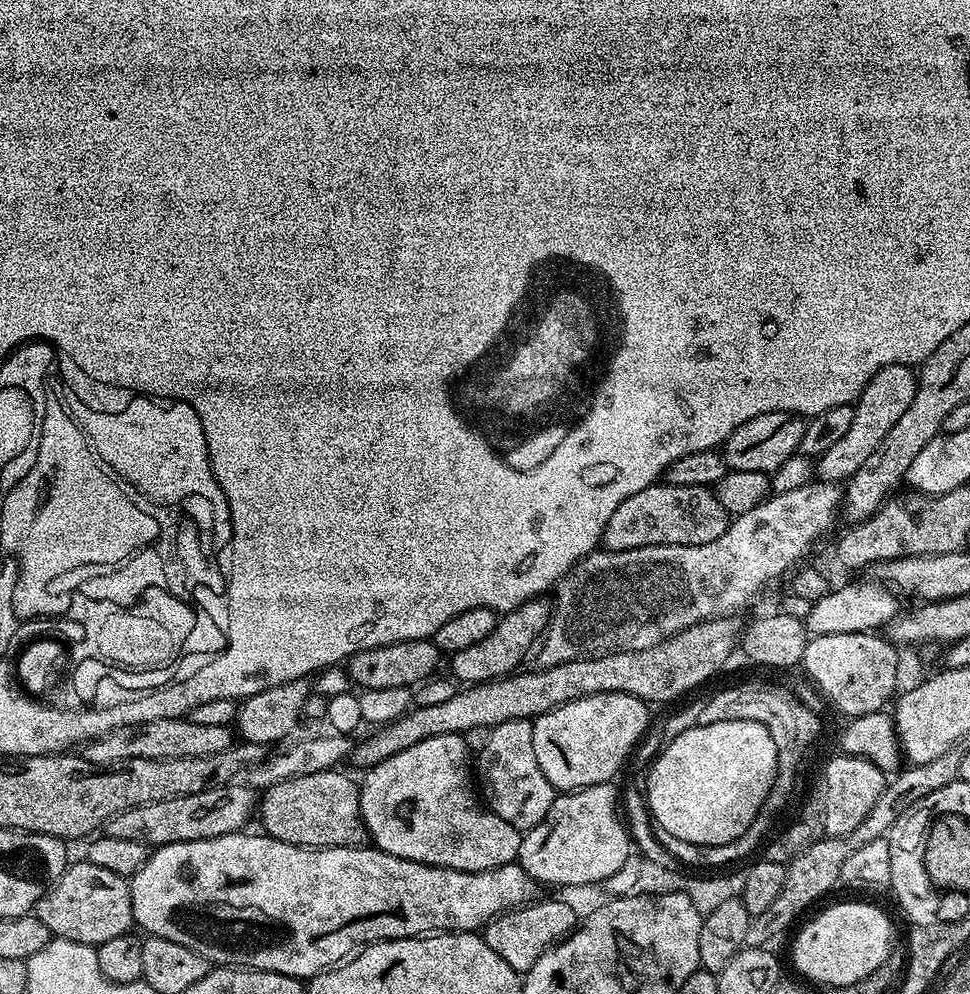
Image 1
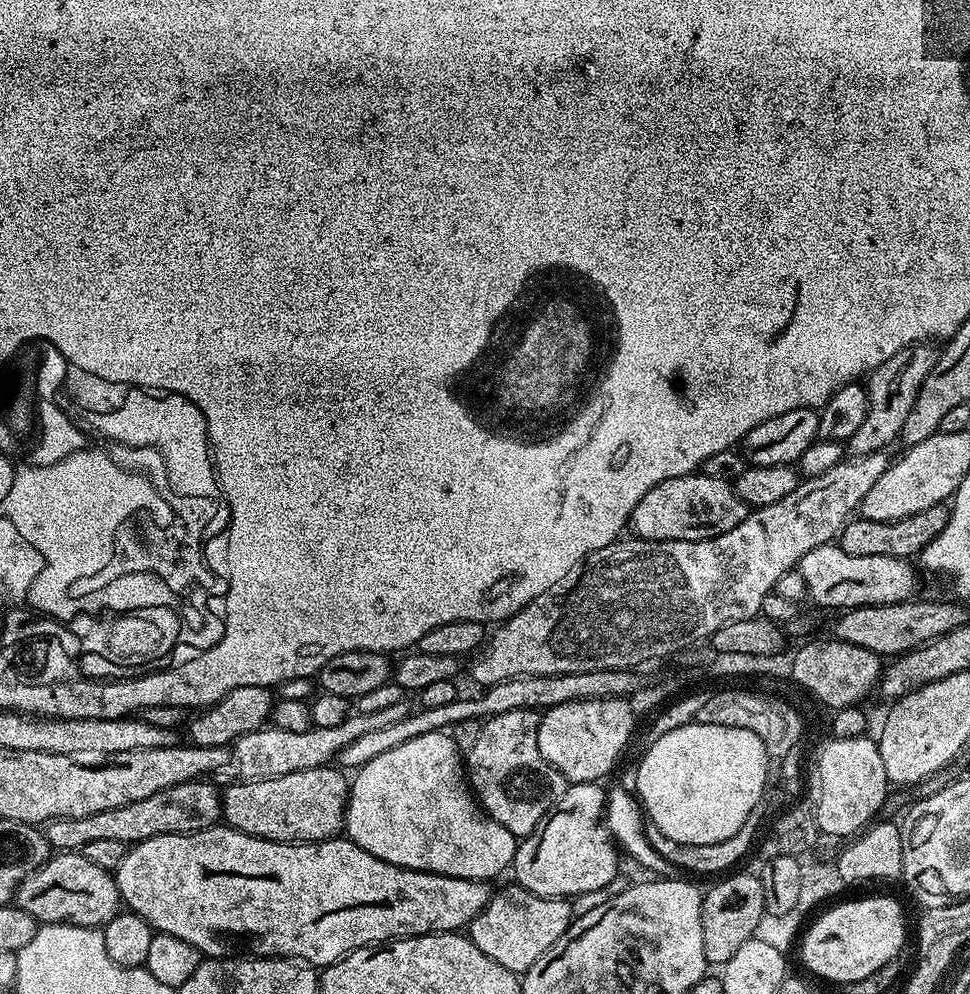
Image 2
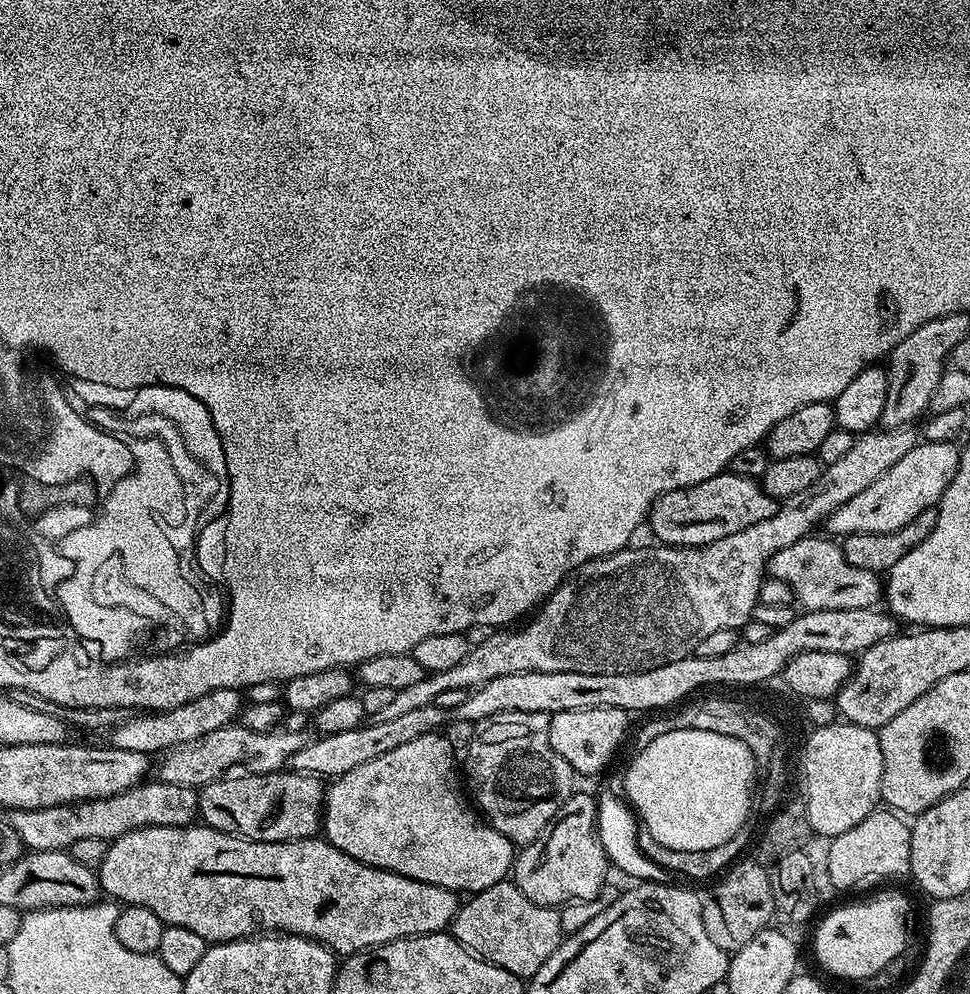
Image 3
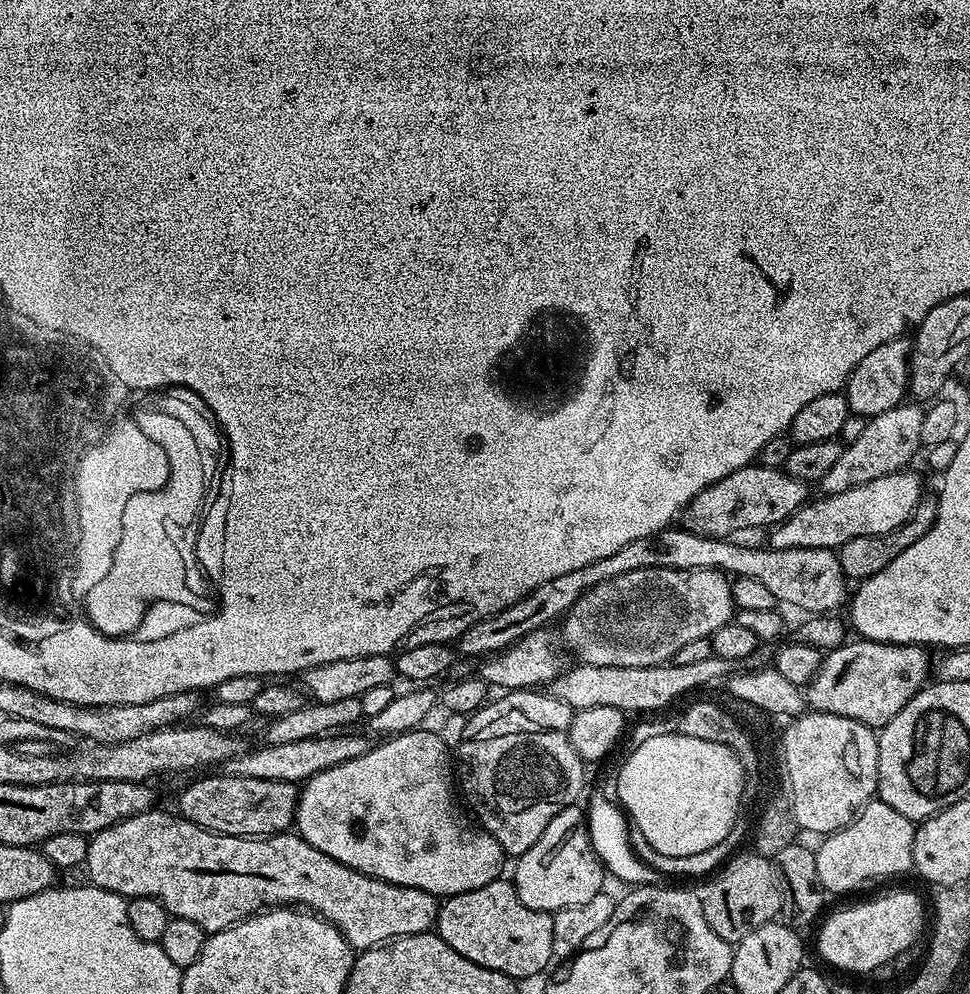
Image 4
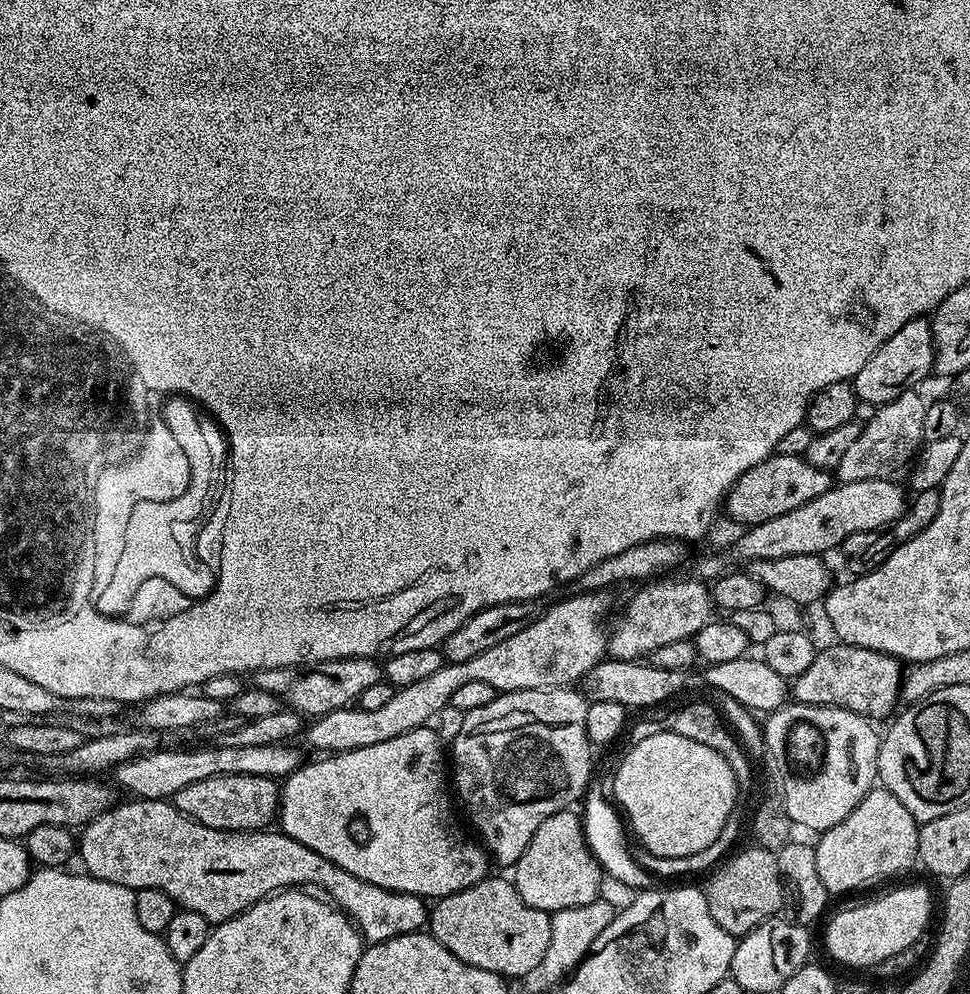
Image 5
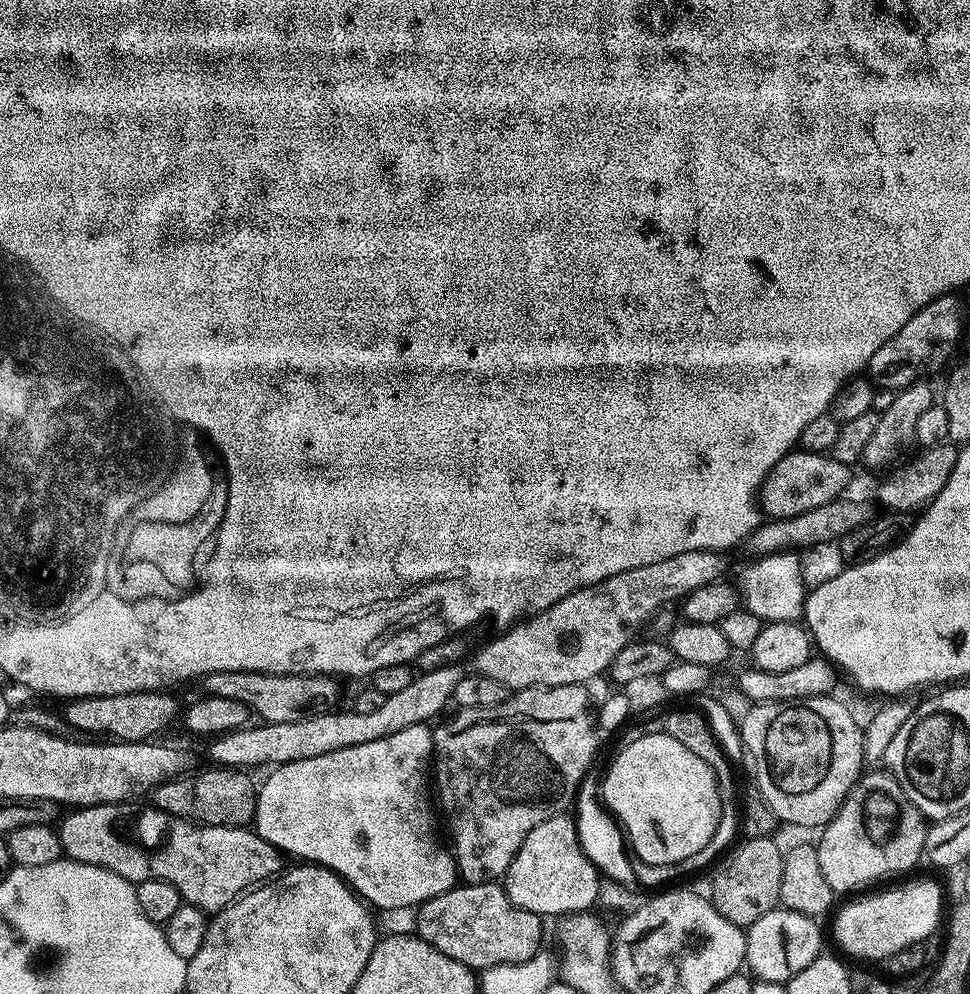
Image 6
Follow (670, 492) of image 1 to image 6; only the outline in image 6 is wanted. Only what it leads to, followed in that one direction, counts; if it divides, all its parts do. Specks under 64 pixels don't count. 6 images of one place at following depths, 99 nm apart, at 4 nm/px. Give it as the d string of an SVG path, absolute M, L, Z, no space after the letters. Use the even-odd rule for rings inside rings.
M790 451L768 471L768 477L760 485L758 507L765 517L774 520L806 514L806 510L814 510L818 506L826 506L832 500L841 499L847 493L844 491L852 480L852 472L849 465L838 462L830 454Z

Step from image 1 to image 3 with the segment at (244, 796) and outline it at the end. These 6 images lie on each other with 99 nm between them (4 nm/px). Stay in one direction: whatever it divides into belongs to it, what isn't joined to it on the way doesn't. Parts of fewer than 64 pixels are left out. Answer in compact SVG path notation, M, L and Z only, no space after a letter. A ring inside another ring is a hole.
M152 778L110 798L83 800L77 804L63 804L38 810L12 810L7 813L6 819L24 843L25 849L34 852L62 852L70 850L74 842L82 838L102 838L111 842L122 838L122 834L130 834L139 828L186 828L197 819L199 811L200 794L197 789L174 786L170 782Z

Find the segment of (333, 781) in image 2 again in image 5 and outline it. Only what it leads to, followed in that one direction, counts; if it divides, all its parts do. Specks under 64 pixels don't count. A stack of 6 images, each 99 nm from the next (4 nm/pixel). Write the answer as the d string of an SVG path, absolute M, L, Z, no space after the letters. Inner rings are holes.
M215 776L214 778L202 778L202 782L190 782L190 786L185 786L184 789L178 790L178 794L174 798L176 809L183 814L183 816L189 816L196 823L206 826L207 828L217 828L219 832L259 832L267 829L268 824L277 819L278 805L280 802L281 793L278 791L278 784L271 776Z

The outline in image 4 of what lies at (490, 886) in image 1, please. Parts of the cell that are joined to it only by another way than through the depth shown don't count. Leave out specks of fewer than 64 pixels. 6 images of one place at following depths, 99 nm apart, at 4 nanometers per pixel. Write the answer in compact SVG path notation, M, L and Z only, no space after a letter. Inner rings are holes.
M159 810L143 812L134 818L126 818L106 830L97 832L96 835L88 841L86 873L88 872L89 878L92 879L89 881L97 888L105 888L125 898L131 898L133 896L149 896L150 898L154 898L166 909L169 917L177 916L178 918L186 918L190 922L197 924L205 934L221 932L227 928L232 928L235 924L240 923L240 921L257 915L265 906L303 906L305 909L311 910L323 916L324 919L329 920L329 922L347 938L353 949L356 950L375 948L377 944L387 944L388 941L394 940L398 936L413 936L419 932L426 932L435 925L436 913L438 911L437 897L430 895L428 892L418 890L417 888L407 888L401 884L391 884L385 880L376 880L373 876L362 874L350 866L346 866L342 862L338 862L334 858L322 854L322 850L310 846L310 842L306 842L299 834L281 834L279 836L266 836L263 838L222 836L214 832L208 832L204 828L199 828L194 822L177 818L175 815L173 816L174 817L168 812L159 812Z

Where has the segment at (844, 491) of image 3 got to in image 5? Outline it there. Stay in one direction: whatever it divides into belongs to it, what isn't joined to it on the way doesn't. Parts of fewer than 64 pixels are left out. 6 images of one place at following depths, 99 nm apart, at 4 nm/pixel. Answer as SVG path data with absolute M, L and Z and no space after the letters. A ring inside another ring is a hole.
M909 390L890 403L879 405L874 418L862 424L858 439L846 449L842 462L838 462L834 470L835 479L839 483L886 480L895 477L899 468L909 467L910 461L925 443L924 423L929 401L923 400L918 393L919 391ZM699 579L692 580L660 580L645 583L632 596L632 601L624 608L624 613L620 616L620 621L613 626L612 632L606 636L606 652L613 660L635 660L651 657L654 650L662 646L669 645L670 642L679 640L692 640L702 626L706 626L714 612L714 605L710 595L710 588L707 583Z

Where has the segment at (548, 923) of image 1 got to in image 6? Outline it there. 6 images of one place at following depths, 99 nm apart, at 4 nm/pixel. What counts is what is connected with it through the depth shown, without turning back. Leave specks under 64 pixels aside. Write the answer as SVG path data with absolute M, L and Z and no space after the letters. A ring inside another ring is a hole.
M500 882L491 884L461 883L459 886L451 888L449 892L438 894L427 900L425 904L419 905L415 909L414 915L416 915L415 935L430 942L430 946L442 950L442 954L462 962L473 970L493 968L499 964L521 964L534 958L541 951L540 939L544 936L545 921L536 913L510 902L508 892Z

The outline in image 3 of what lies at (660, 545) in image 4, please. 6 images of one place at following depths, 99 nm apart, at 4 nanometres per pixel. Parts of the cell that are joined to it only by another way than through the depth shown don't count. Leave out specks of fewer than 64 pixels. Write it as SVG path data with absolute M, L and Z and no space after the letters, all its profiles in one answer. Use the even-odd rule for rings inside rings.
M824 534L804 536L798 542L790 542L790 546L778 550L770 558L767 575L773 580L781 580L792 592L795 603L809 612L871 608L882 600L881 577L870 570L850 566L843 547Z

